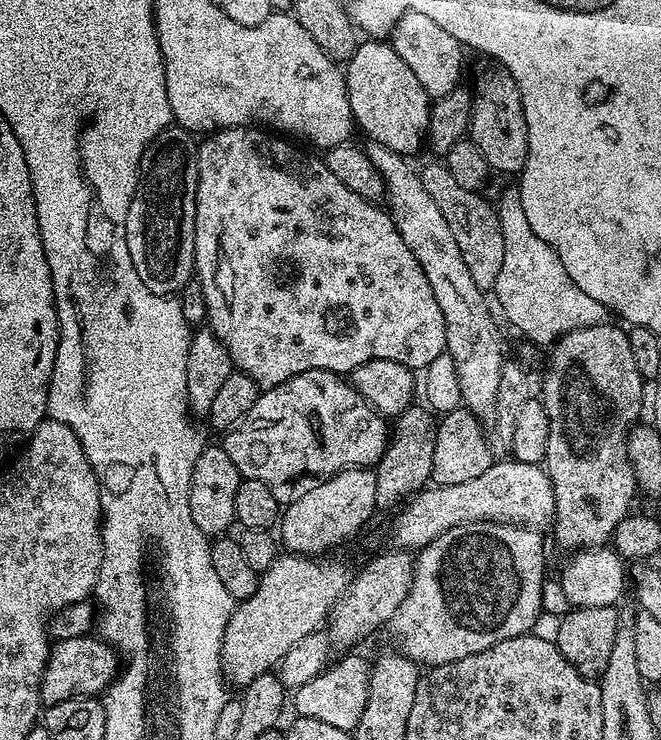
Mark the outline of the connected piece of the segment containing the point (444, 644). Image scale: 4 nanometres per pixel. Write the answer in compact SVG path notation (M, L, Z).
M479 520L454 526L419 549L412 589L390 621L399 651L417 665L435 666L458 662L458 658L478 654L506 638L531 633L544 604L544 540L540 536L539 531L523 526Z

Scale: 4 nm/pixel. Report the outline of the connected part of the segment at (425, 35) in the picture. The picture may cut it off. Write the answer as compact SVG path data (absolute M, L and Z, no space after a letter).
M407 12L392 29L390 43L398 58L402 58L406 66L410 66L414 78L422 82L430 98L450 95L461 83L460 75L464 72L465 49L456 41L454 34L442 30L442 26L434 22L434 18L426 18L426 14L417 12Z

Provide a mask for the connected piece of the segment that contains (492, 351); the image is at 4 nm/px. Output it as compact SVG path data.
M369 143L366 151L370 162L384 179L387 211L396 224L398 234L402 234L402 242L406 242L414 258L418 258L418 266L422 266L422 274L426 274L426 282L430 282L430 290L434 290L438 310L442 310L442 318L446 322L446 352L456 363L463 407L482 422L497 419L498 382L502 379L506 356L500 345L496 320L484 301L487 300L485 293L474 286L474 278L470 278L466 262L462 262L462 250L458 250L458 242L454 242L454 234L450 226L446 226L442 210L438 210L434 198L426 194L420 172L412 169L405 157L381 144Z

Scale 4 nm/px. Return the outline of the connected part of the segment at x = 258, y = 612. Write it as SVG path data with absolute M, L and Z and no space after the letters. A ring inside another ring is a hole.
M295 554L277 555L276 561L269 566L268 571L260 576L260 585L256 587L256 593L233 607L232 617L224 631L220 655L220 667L229 685L245 686L254 682L259 675L271 673L297 642L302 642L302 638L317 631L327 621L328 613L346 594L354 577L353 570L348 569L346 565L328 559L332 558L319 560Z

